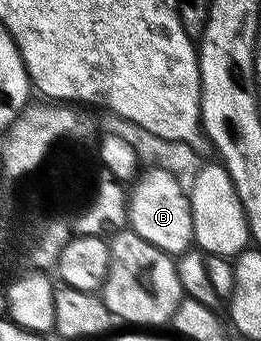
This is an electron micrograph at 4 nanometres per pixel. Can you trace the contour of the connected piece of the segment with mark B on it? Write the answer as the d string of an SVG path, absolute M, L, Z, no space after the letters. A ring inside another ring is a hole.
M149 167L132 182L128 190L128 228L164 253L180 255L194 244L189 195L171 171Z

